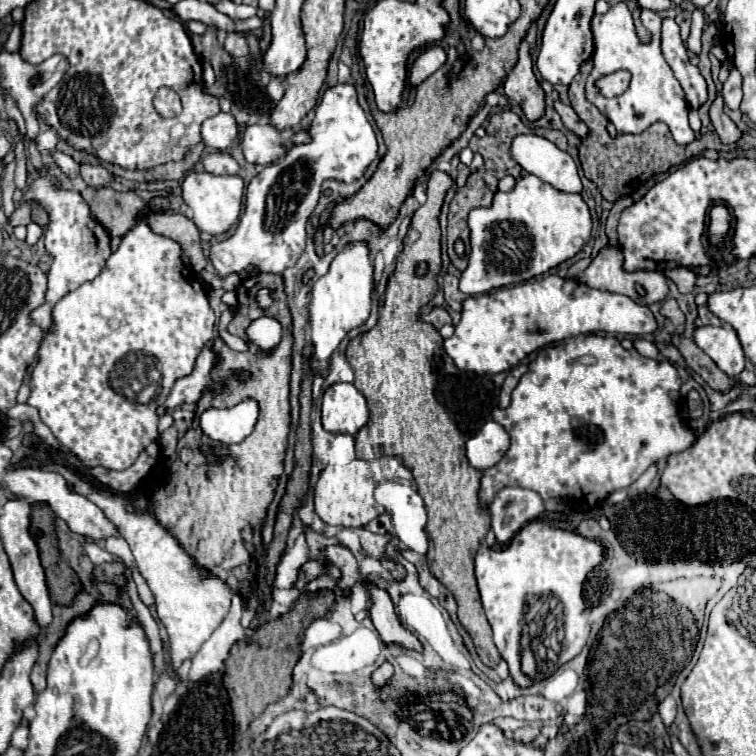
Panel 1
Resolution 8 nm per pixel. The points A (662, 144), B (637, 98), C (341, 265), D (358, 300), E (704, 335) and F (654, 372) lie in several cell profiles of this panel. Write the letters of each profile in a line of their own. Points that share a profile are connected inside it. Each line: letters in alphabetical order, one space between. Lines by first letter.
A
B
C D
E
F

